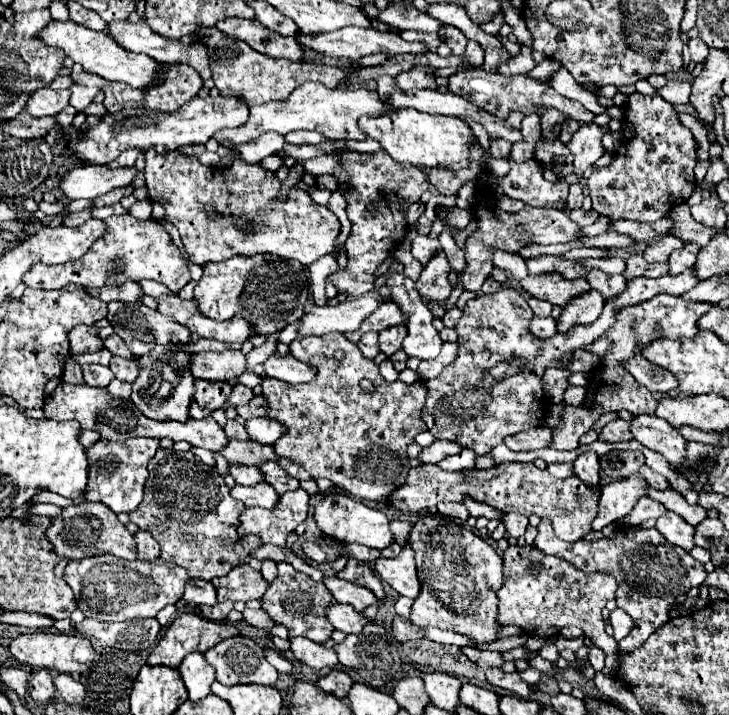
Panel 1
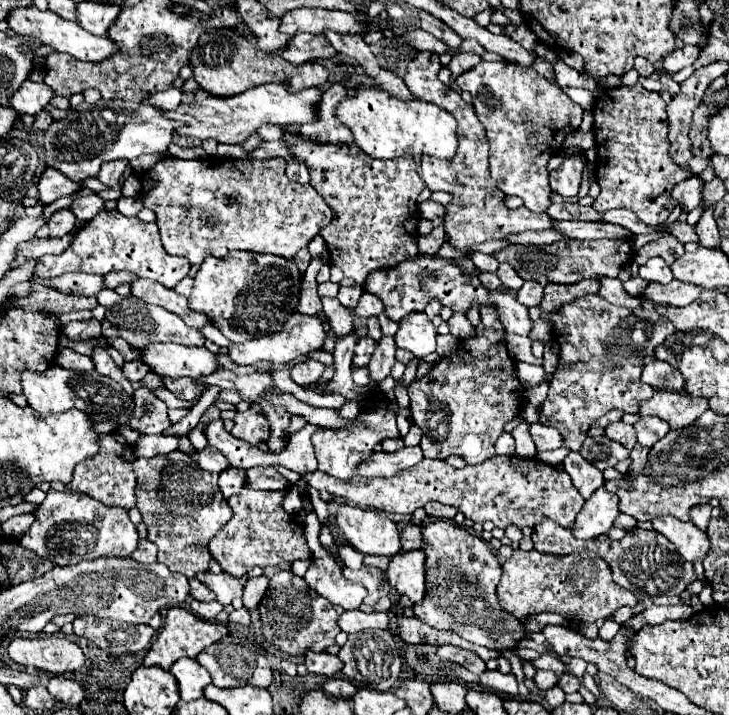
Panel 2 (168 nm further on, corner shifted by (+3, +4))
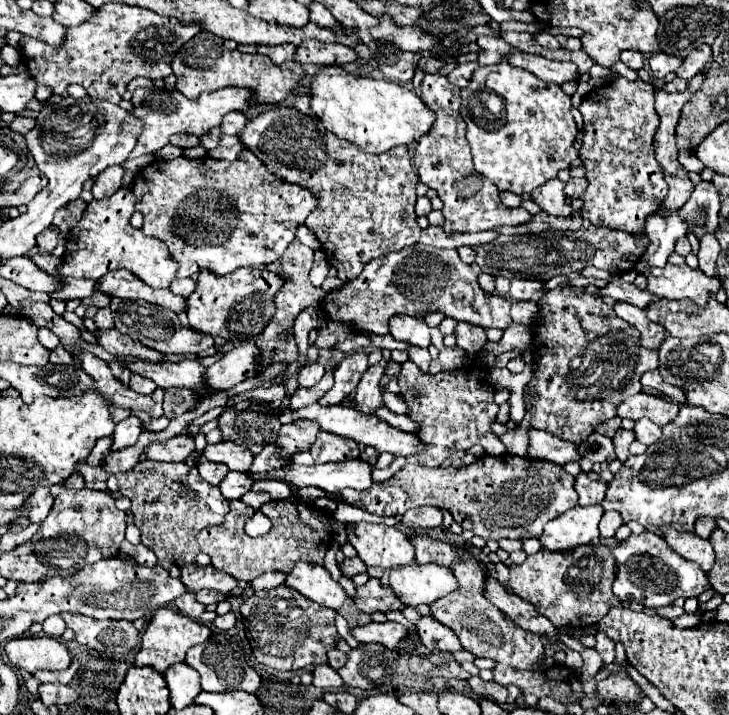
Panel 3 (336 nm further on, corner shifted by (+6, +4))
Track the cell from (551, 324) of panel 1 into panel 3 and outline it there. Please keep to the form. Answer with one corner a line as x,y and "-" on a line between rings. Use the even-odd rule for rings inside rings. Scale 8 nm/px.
414,244
404,250
390,252
386,256
368,262
356,280
346,282
342,284
342,288
328,292
322,302
322,314
328,316
328,320
338,324
344,322
354,332
366,332
366,334
388,334
388,320
396,314
426,316
430,312
444,312
454,320
462,320
486,328
504,330
510,326
510,302
498,294
488,296
478,286
478,270
474,270
470,264
464,264
456,250
442,250
424,244

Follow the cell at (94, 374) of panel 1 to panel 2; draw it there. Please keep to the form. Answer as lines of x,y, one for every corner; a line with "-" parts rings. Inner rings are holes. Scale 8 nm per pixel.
59,348
55,360
59,366
69,368
69,370
85,370
85,372
95,370
95,364
89,356
81,356
81,354
73,352
71,348

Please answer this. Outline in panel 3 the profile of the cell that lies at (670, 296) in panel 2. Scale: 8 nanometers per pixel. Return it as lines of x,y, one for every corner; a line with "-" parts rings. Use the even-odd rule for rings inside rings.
612,276
612,280
600,288
600,296
612,296
618,302
628,302
638,308
646,308
650,302
656,302
660,298
648,294
648,290
640,290
634,284
624,282
620,276

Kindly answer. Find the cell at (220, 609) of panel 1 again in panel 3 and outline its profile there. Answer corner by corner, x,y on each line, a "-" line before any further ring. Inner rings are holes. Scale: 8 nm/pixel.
184,592
182,596
178,596
178,598
174,600
174,604
176,604
176,608
178,608
182,614
186,614
186,616
190,616
190,618
194,618
194,620
198,620
200,614
206,610
204,604
200,604
200,602
194,598
192,592

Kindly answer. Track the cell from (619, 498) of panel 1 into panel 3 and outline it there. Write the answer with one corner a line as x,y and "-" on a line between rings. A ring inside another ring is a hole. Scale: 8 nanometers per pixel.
576,506
552,522
546,524
544,532
540,534
540,544
544,550
550,552
562,552
572,550
582,544
590,544
594,538
598,538
598,522
602,518
602,506

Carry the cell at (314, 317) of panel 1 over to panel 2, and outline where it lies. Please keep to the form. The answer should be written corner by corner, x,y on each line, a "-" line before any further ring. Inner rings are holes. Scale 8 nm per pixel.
293,312
291,318
283,324
283,328
279,332
265,334
261,338
255,338
255,340
249,340
249,342
243,342
243,344
233,344
233,346
229,346
229,356
231,356
233,362
237,362
241,366
255,364
259,360
269,360
273,364
285,364
285,362
291,362
291,360
307,354
307,352
321,350
323,340
325,340
325,328
323,328
319,316

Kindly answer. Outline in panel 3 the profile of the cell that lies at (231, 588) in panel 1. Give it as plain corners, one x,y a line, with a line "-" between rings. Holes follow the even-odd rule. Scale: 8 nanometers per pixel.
186,564
184,568
180,568
180,580
190,592
210,588
224,596
230,596
230,590
236,588
238,584
230,574
222,570
216,570
214,566
198,566
198,564

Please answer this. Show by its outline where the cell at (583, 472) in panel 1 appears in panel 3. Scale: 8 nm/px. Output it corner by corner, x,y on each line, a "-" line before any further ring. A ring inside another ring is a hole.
582,472
576,478
574,488
580,494
578,504
580,506
590,506
590,504
600,504
604,500
606,490
608,490
608,482
604,482
604,480
592,480
588,474

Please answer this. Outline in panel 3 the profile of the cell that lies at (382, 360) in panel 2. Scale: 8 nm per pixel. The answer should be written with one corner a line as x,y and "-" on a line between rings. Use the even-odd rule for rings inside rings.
380,360
378,364
370,366
358,388
356,388
356,410
360,414
374,414
382,406
382,392
380,392
380,378
386,368
386,360

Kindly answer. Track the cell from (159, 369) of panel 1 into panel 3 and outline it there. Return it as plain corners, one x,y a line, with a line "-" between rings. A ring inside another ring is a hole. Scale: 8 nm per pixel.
132,414
126,420
122,420
120,424
116,424
110,450
116,452
116,450
122,450
126,446
134,446
138,440
138,434
140,434
140,420

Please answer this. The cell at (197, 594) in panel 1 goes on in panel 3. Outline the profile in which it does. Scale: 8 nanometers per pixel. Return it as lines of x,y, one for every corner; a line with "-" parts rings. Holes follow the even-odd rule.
200,590
200,592
196,592
194,596
196,596
196,600
198,600
200,604
204,604
204,606
216,604
216,602
224,600
224,596
220,596
218,592
212,592
212,590

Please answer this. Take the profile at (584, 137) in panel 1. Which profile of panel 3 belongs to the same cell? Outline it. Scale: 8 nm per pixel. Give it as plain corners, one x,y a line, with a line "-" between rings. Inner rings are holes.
558,178
536,188
536,192
532,192
530,196
546,214
552,214
552,216
570,216
572,214
572,208
564,204
564,198
566,198
564,182
560,182

